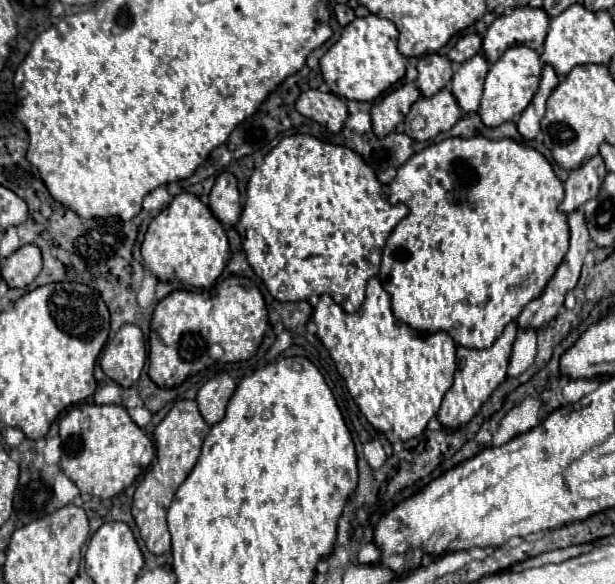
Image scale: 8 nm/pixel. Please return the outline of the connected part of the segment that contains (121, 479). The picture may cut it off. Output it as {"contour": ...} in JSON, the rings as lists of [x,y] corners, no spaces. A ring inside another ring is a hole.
{"contour":[[[75,405],[61,419],[59,427],[63,441],[61,471],[79,487],[81,493],[99,499],[111,499],[125,491],[155,457],[151,439],[133,423],[123,405]]]}

